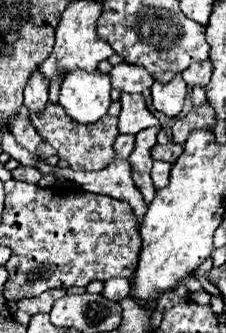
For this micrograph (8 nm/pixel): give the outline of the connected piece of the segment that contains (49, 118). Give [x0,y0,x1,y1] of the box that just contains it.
[30,101,118,171]

